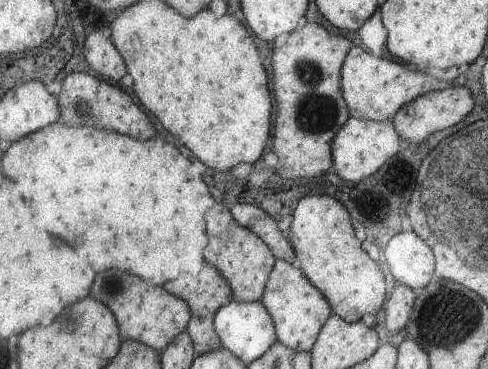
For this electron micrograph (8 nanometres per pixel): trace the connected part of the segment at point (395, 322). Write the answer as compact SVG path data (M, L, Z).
M397 283L390 296L388 296L388 300L383 306L384 324L388 332L398 332L406 324L406 320L410 316L410 310L412 310L412 302L414 302L412 290L405 284Z

